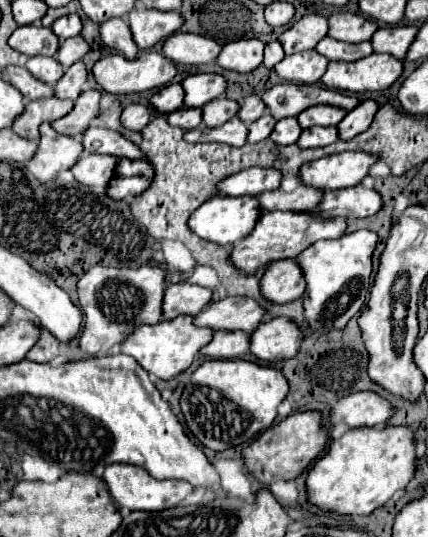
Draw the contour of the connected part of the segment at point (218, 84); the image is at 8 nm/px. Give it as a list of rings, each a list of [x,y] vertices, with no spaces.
[[[215,73],[189,75],[181,87],[185,91],[185,107],[203,107],[205,103],[221,97],[225,93],[225,79]]]

